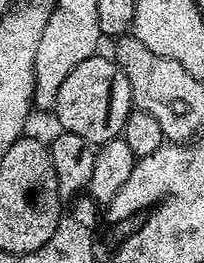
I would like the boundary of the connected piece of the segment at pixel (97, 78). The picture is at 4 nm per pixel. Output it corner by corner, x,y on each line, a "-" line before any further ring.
94,53
70,69
69,75
62,81
62,88
58,88
54,107
54,115
60,121
59,129
63,133
82,136
82,140
97,148
123,135
126,116
130,116
134,108
126,72
122,72
115,60
103,58
102,54

